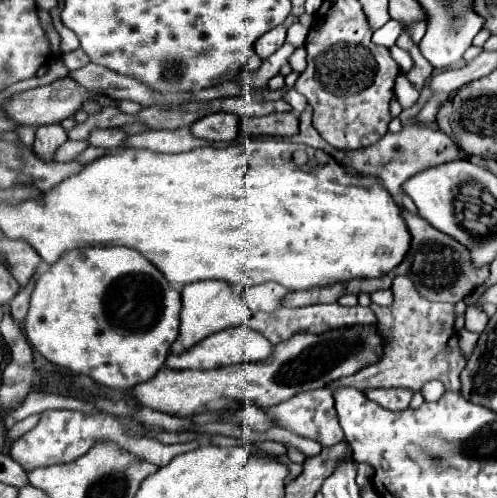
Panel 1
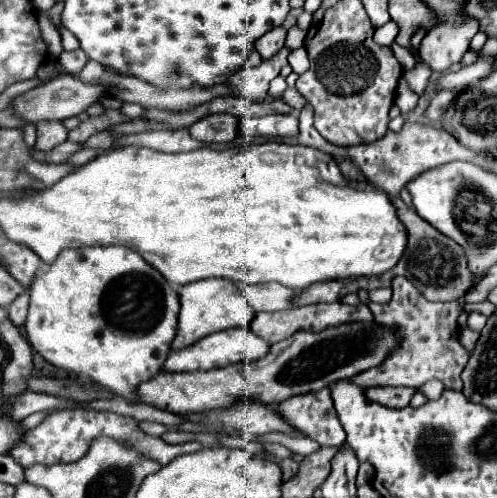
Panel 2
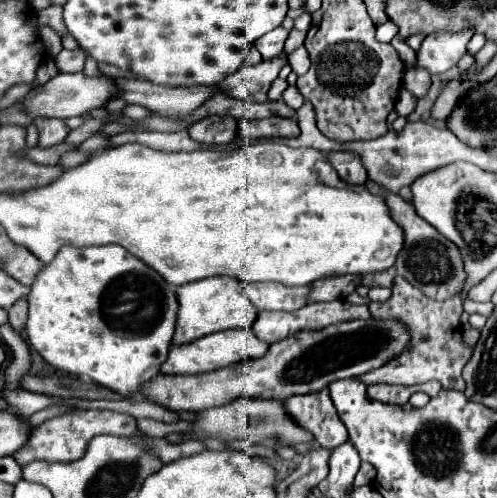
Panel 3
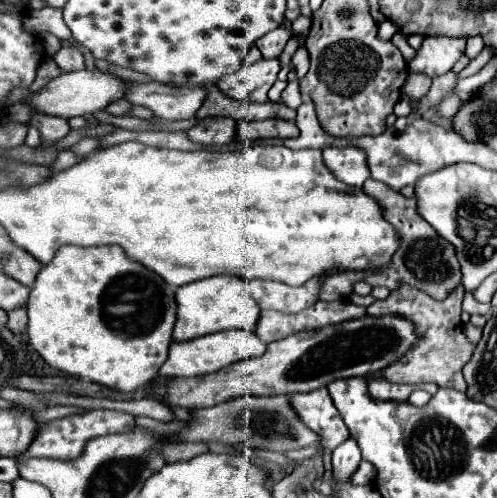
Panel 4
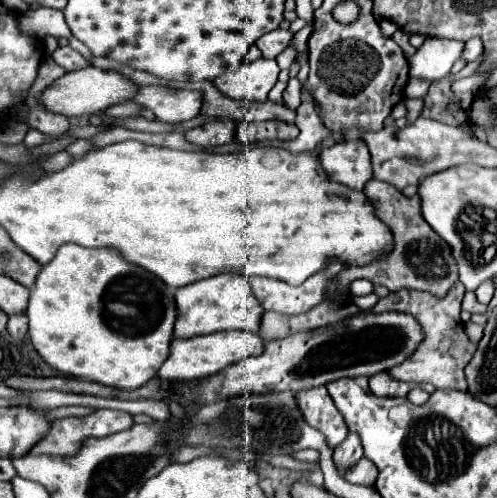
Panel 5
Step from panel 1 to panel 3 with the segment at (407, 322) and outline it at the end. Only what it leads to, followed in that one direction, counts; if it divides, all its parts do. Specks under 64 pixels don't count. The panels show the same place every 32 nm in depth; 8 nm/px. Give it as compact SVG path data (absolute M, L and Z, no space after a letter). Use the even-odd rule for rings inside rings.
M396 280L392 288L392 296L386 302L372 302L368 308L376 320L392 318L408 324L412 342L406 352L402 352L396 360L390 360L388 364L384 364L384 368L378 368L360 376L364 384L386 382L386 384L412 386L428 380L438 380L442 388L454 388L454 390L466 388L462 380L462 368L470 360L472 348L462 340L462 332L460 332L460 314L462 314L460 292L444 302L436 302L424 296L424 292L420 292L418 288L412 288L412 284L408 284L406 280Z

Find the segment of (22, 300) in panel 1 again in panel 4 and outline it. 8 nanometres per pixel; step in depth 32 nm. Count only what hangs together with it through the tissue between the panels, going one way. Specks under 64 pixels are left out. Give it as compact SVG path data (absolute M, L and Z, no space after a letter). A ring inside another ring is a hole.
M18 308L8 312L8 328L10 332L20 338L26 332L26 324L28 324L28 316L26 316L26 308Z

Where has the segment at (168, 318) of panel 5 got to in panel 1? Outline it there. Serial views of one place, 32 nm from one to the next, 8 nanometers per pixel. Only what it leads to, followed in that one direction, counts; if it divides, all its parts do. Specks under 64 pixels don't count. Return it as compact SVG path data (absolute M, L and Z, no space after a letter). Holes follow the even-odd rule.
M88 246L64 252L48 272L38 276L24 330L32 348L54 366L90 376L96 384L128 396L136 384L150 380L164 366L170 346L178 336L180 308L180 292L140 252L124 246Z

